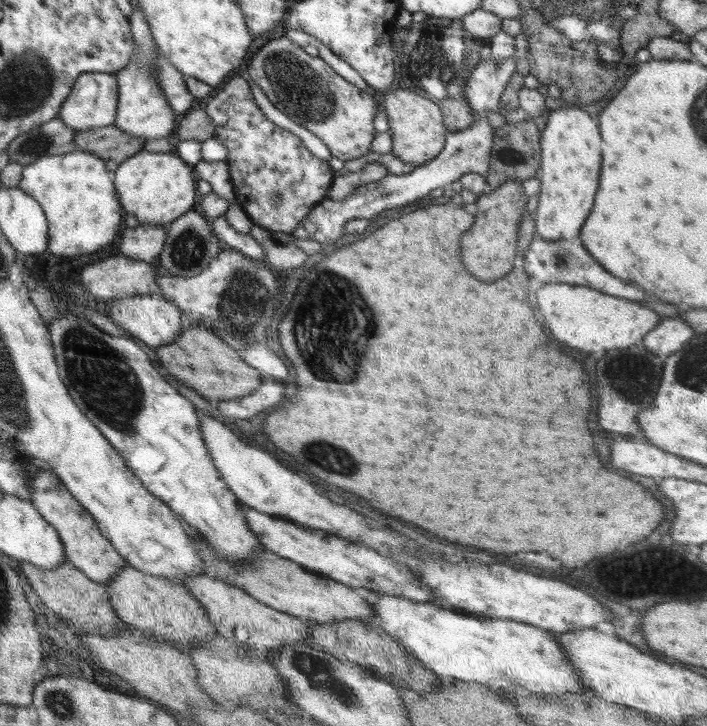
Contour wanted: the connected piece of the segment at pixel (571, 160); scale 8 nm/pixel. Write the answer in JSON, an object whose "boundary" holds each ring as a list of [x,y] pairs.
{"boundary":[[[576,105],[550,111],[548,123],[540,137],[541,163],[538,177],[541,184],[535,229],[537,236],[546,240],[574,239],[592,210],[594,194],[600,178],[600,130],[592,116]]]}

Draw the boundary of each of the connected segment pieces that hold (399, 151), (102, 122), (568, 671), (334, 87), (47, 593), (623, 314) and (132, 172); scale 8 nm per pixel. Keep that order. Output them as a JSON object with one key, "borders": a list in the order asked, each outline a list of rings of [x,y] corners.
{"borders":[[[[394,89],[385,93],[382,113],[392,130],[392,153],[400,160],[417,166],[430,161],[443,149],[449,130],[444,126],[440,107],[408,89]]],[[[82,73],[63,102],[58,118],[78,131],[108,127],[116,121],[118,95],[119,87],[114,73]]],[[[362,588],[360,592],[365,602],[372,606],[373,620],[370,622],[400,642],[434,675],[483,683],[500,694],[512,693],[516,686],[522,686],[530,693],[544,695],[591,695],[550,631],[508,618],[477,616],[430,602],[387,596],[374,589]]],[[[288,37],[272,40],[261,47],[250,60],[247,72],[268,100],[290,121],[321,138],[332,157],[349,161],[371,151],[377,132],[373,125],[377,115],[377,101],[372,97],[373,93],[351,84],[324,60],[309,56]]],[[[22,561],[18,562],[18,566],[30,580],[34,592],[42,599],[42,603],[48,608],[52,608],[56,614],[62,617],[63,621],[68,621],[70,625],[73,625],[77,634],[98,633],[104,637],[106,635],[110,637],[131,626],[114,612],[114,608],[109,604],[107,598],[107,589],[102,584],[90,580],[70,562],[61,562],[55,568],[50,569],[39,568]]],[[[548,283],[542,284],[540,290],[536,292],[536,304],[544,318],[548,320],[548,328],[552,330],[554,336],[560,336],[558,340],[584,350],[592,354],[594,358],[600,358],[611,348],[628,348],[642,340],[646,334],[656,328],[656,325],[662,320],[660,314],[654,310],[643,306],[639,301],[631,301],[625,298],[615,297],[614,295],[603,293],[602,291],[590,288],[584,285],[573,285],[570,283]]],[[[142,150],[118,165],[114,187],[123,210],[134,214],[140,224],[167,226],[191,210],[196,202],[197,178],[195,167],[175,152]]]]}

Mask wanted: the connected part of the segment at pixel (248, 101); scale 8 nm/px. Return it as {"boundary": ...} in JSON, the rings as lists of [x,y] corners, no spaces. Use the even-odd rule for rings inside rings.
{"boundary":[[[240,75],[229,79],[226,86],[224,86],[224,88],[222,88],[222,90],[220,90],[212,100],[210,100],[209,104],[204,109],[206,109],[206,113],[211,117],[212,123],[216,126],[214,137],[218,137],[218,139],[226,145],[228,156],[226,156],[225,161],[230,173],[230,182],[232,183],[234,198],[236,198],[237,204],[240,205],[240,208],[244,210],[245,214],[252,221],[252,224],[260,225],[263,230],[268,230],[269,232],[276,231],[290,233],[298,226],[298,224],[300,224],[306,214],[308,214],[316,205],[320,204],[322,200],[328,198],[328,194],[331,192],[331,184],[335,178],[334,171],[330,167],[329,161],[316,158],[316,156],[314,156],[314,154],[304,146],[304,142],[302,142],[298,136],[292,134],[292,132],[288,132],[288,130],[284,130],[284,128],[277,127],[274,123],[270,123],[270,120],[268,120],[262,110],[260,110],[260,107],[256,105],[256,101],[254,101],[254,97],[252,97],[252,91],[250,91],[249,84],[244,81]]]}

